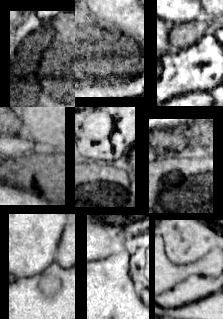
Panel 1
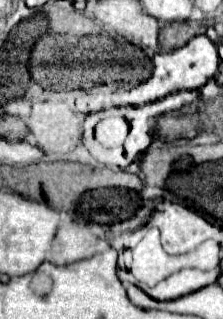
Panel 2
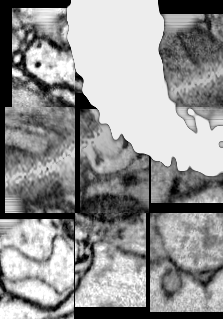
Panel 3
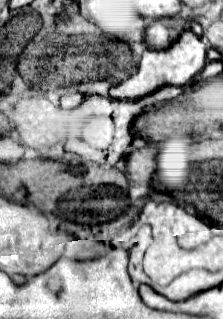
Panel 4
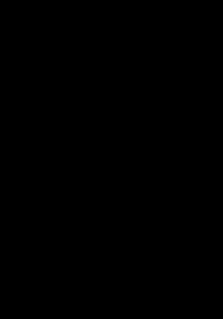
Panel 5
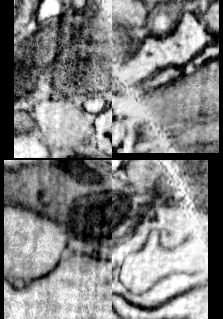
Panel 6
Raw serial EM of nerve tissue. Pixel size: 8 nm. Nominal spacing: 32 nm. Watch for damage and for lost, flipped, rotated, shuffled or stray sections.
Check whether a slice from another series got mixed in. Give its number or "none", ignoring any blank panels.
none

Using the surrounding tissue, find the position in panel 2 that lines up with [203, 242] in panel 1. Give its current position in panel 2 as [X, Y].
[197, 235]

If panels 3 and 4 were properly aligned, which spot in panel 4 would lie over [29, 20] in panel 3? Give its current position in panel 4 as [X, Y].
[198, 13]

